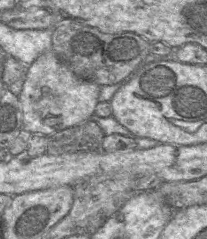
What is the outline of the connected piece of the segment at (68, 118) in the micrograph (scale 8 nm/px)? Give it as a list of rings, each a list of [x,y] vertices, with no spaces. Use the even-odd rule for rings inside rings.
[[[42,53],[26,69],[21,93],[22,127],[32,134],[50,136],[69,127],[83,123],[94,116],[99,103],[98,84],[74,74],[54,53]]]

